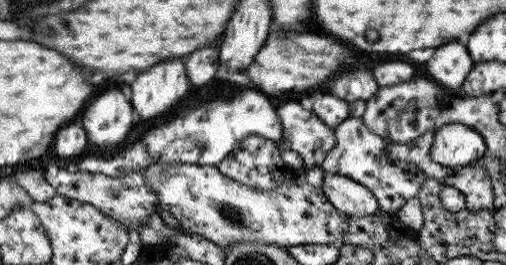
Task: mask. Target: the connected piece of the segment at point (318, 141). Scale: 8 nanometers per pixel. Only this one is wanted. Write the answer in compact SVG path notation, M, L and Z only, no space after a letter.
M299 99L296 102L280 104L276 111L283 127L283 140L289 140L290 150L296 151L303 159L303 168L320 166L326 154L336 148L333 128L322 123L312 110L304 110Z

